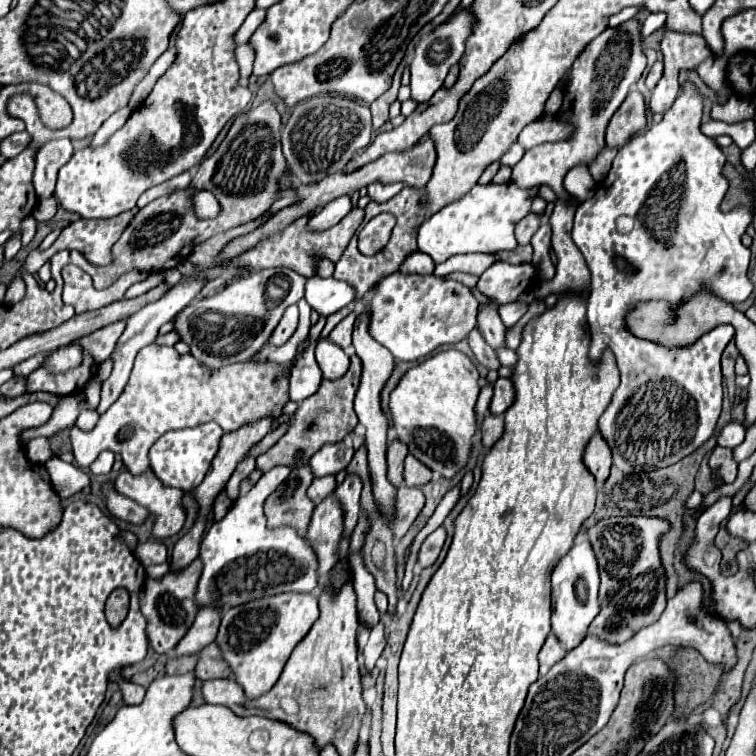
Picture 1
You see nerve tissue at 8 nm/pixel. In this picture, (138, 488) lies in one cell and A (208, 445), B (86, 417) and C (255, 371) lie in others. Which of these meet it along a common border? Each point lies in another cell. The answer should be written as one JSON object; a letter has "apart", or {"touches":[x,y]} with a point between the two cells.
{"A":{"touches":[164,484]},"B":"apart","C":{"touches":[136,474]}}

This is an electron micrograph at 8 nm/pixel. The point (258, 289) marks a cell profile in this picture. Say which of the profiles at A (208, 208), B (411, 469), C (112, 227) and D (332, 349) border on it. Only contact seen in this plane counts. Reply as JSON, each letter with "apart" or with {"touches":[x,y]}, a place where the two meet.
{"A":"apart","B":"apart","C":"apart","D":"apart"}

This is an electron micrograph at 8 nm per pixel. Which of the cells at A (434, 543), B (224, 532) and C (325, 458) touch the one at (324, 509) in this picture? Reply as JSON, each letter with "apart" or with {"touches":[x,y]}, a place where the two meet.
{"A":"apart","B":{"touches":[316,557]},"C":"apart"}

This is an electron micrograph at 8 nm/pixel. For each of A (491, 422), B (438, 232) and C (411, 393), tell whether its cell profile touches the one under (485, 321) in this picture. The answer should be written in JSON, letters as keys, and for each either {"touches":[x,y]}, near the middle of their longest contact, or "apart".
{"A":"apart","B":"apart","C":"apart"}

